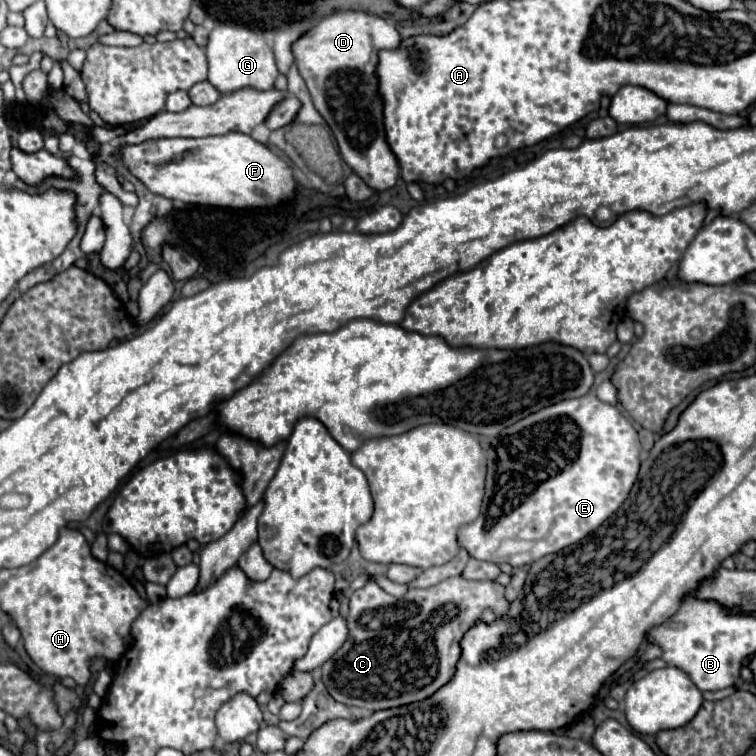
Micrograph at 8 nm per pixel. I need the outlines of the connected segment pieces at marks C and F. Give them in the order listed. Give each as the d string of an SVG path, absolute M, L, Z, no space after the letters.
M462 576L442 580L436 586L426 590L410 588L404 596L396 598L384 592L376 582L368 582L364 588L354 590L350 596L348 612L348 642L322 664L322 682L328 694L346 706L364 708L368 712L404 706L424 696L432 696L436 688L442 688L454 672L456 660L460 658L460 636L480 618L484 608L492 608L496 616L502 616L508 610L508 600L504 598L504 586L496 582L472 582Z
M228 132L224 136L208 136L208 138L162 138L148 140L136 146L124 146L120 156L128 170L138 176L154 194L160 194L170 200L180 200L186 204L202 204L202 206L218 206L218 208L234 208L234 210L250 210L250 208L276 208L286 204L298 188L292 166L274 154L266 144L252 140L248 134Z

